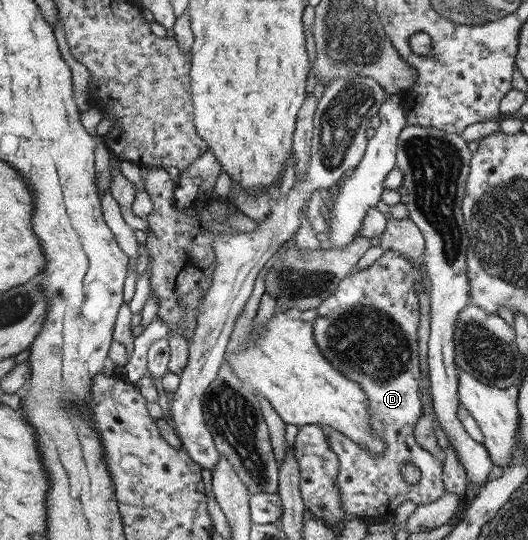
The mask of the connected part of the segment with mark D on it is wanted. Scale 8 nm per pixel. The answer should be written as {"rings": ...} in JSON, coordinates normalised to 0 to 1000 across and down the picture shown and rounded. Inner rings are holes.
{"rings":[[[750,463],[731,465],[716,481],[712,481],[699,494],[678,500],[669,507],[659,507],[648,522],[642,524],[640,535],[627,546],[617,557],[610,559],[602,569],[602,587],[591,596],[595,600],[597,633],[612,652],[627,674],[638,681],[640,687],[652,689],[663,702],[669,702],[674,709],[680,709],[684,722],[693,726],[699,746],[703,748],[703,789],[705,798],[712,806],[723,807],[723,813],[731,817],[733,833],[727,841],[712,841],[697,837],[697,831],[689,831],[688,824],[674,822],[674,817],[661,813],[652,802],[640,800],[633,791],[627,791],[625,802],[619,809],[621,822],[627,824],[629,835],[642,846],[642,885],[636,887],[636,894],[642,898],[644,924],[650,928],[650,946],[657,950],[659,959],[691,959],[708,957],[710,961],[725,961],[725,965],[744,965],[750,957],[750,943],[771,928],[780,928],[788,935],[813,935],[826,930],[830,924],[841,919],[841,889],[839,889],[839,857],[826,850],[824,843],[818,843],[807,831],[792,820],[786,809],[786,783],[799,772],[803,754],[795,731],[792,731],[792,717],[795,717],[795,672],[792,672],[792,624],[788,624],[788,613],[792,613],[792,598],[795,598],[795,557],[792,557],[792,546],[784,535],[784,528],[795,531],[799,524],[801,506],[809,507],[809,494],[803,491],[803,480],[799,476],[799,489],[794,491],[794,498],[775,481],[765,470],[752,467]],[[780,856],[792,870],[797,874],[795,893],[788,898],[773,898],[761,883],[761,859]]]}

